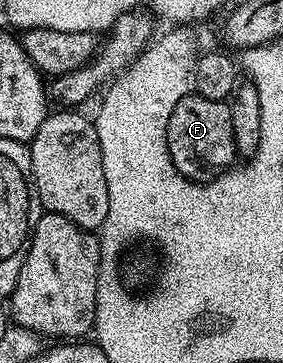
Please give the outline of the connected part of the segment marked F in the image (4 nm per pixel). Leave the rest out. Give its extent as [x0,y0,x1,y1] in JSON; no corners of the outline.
[167,95,238,182]

